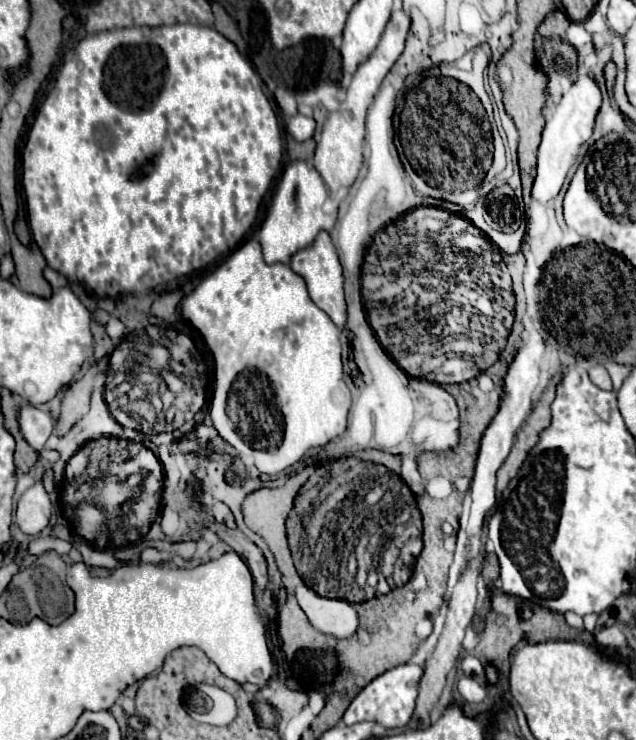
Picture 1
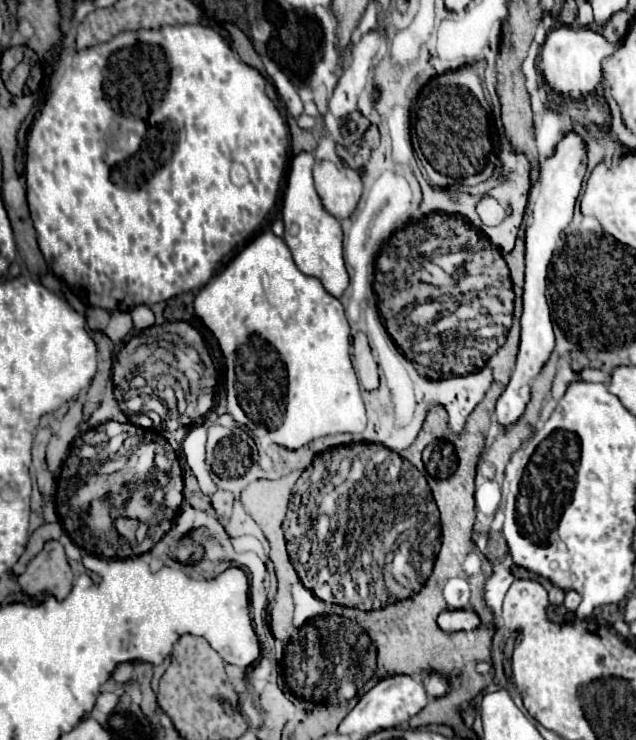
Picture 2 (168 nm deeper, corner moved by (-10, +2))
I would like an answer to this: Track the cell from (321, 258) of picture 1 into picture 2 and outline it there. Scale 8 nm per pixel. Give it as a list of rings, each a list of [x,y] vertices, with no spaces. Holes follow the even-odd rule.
[[[299,152],[291,158],[289,174],[287,174],[287,188],[283,194],[283,208],[281,208],[283,224],[285,224],[283,240],[289,246],[299,270],[303,274],[319,278],[323,286],[327,288],[327,292],[339,298],[349,284],[349,276],[343,264],[343,250],[341,250],[343,234],[341,234],[339,220],[325,212],[315,192],[313,176],[311,176],[313,164],[315,164],[315,156],[311,152]]]

